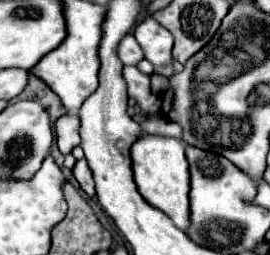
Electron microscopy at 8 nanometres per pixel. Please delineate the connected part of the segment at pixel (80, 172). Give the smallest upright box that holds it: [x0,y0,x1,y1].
[73,158,95,198]

